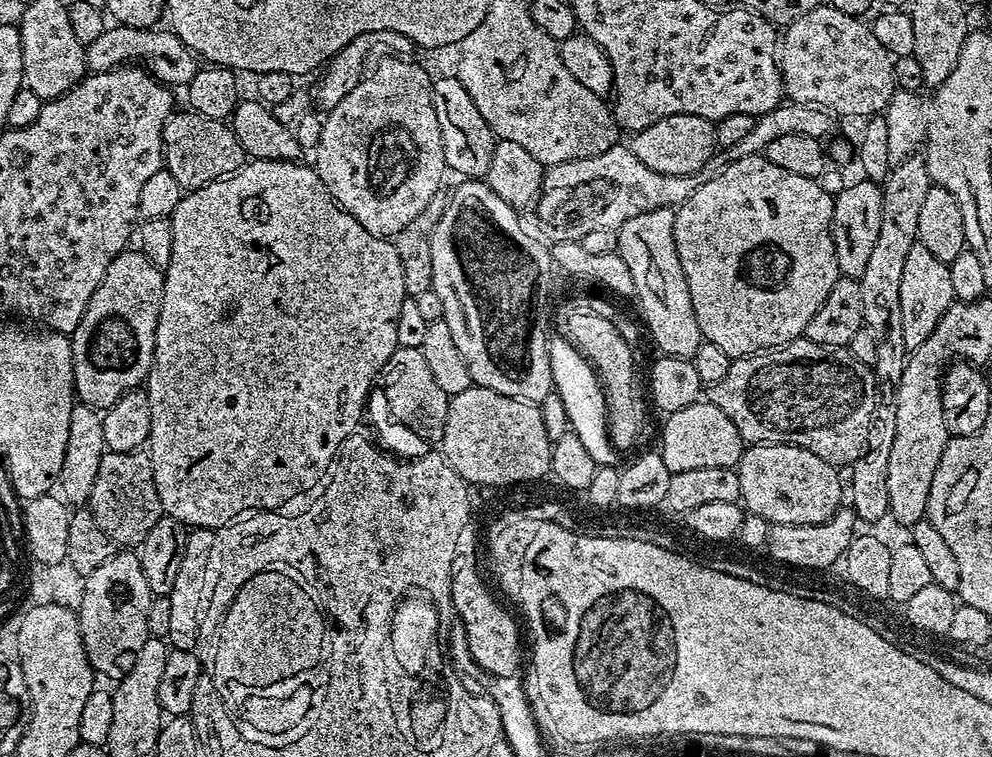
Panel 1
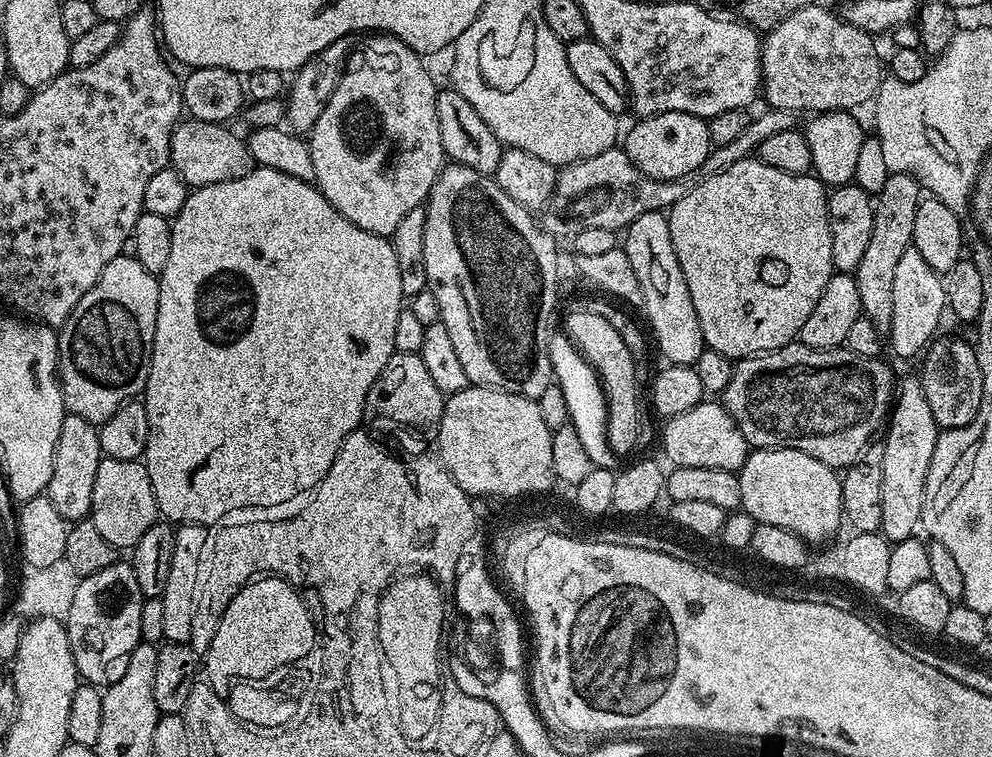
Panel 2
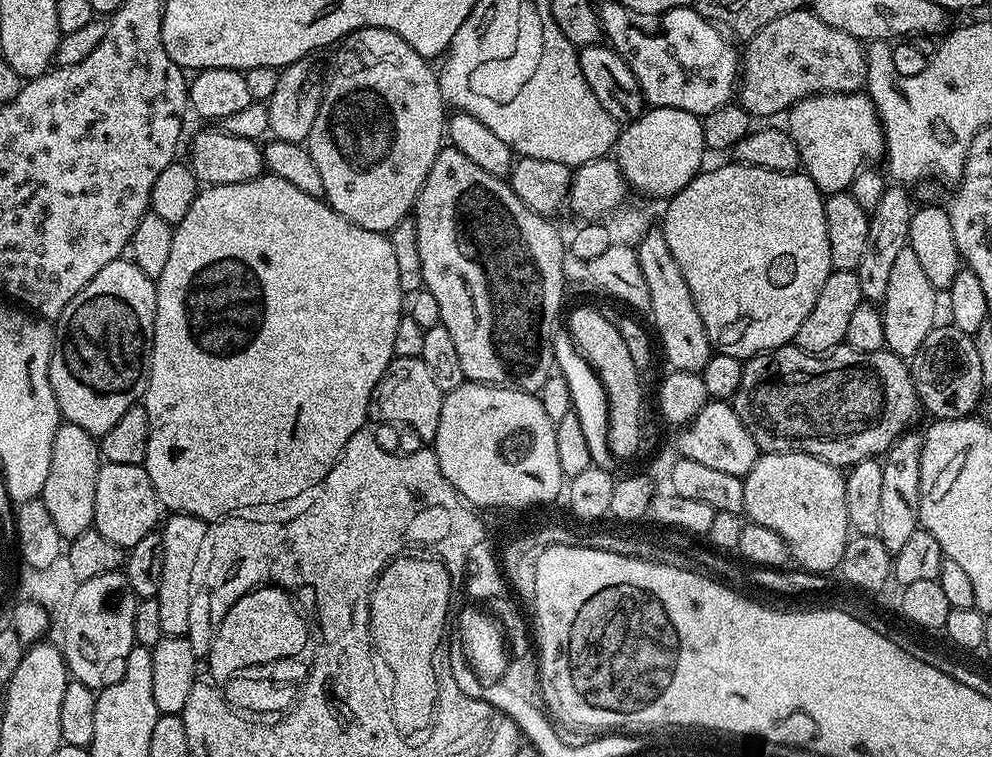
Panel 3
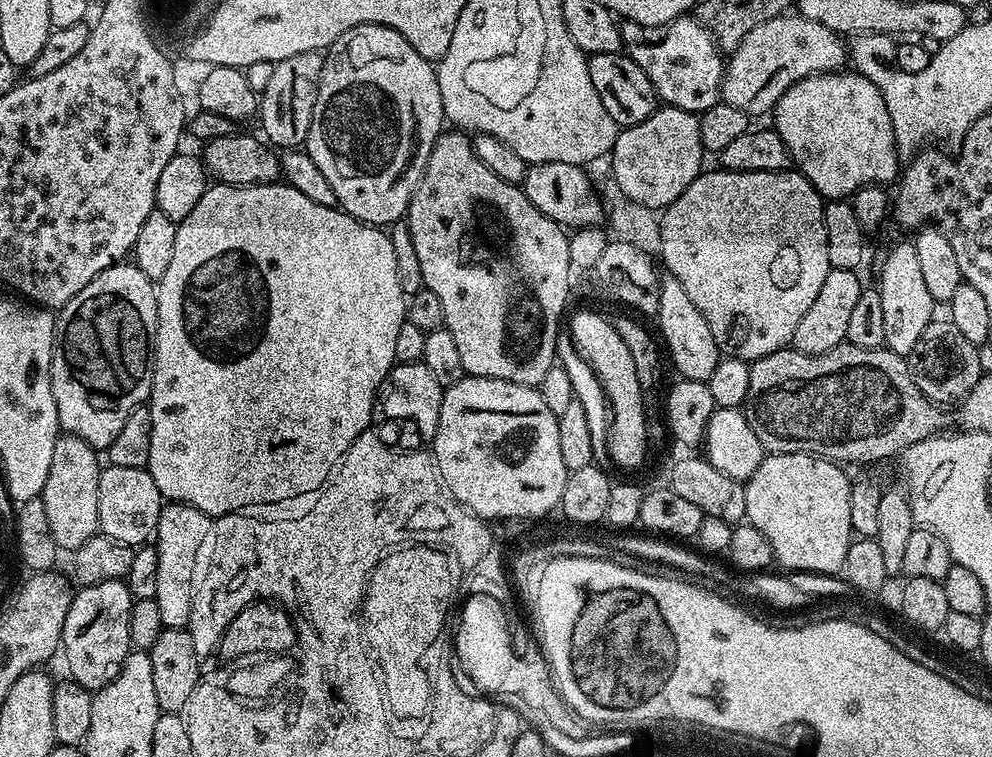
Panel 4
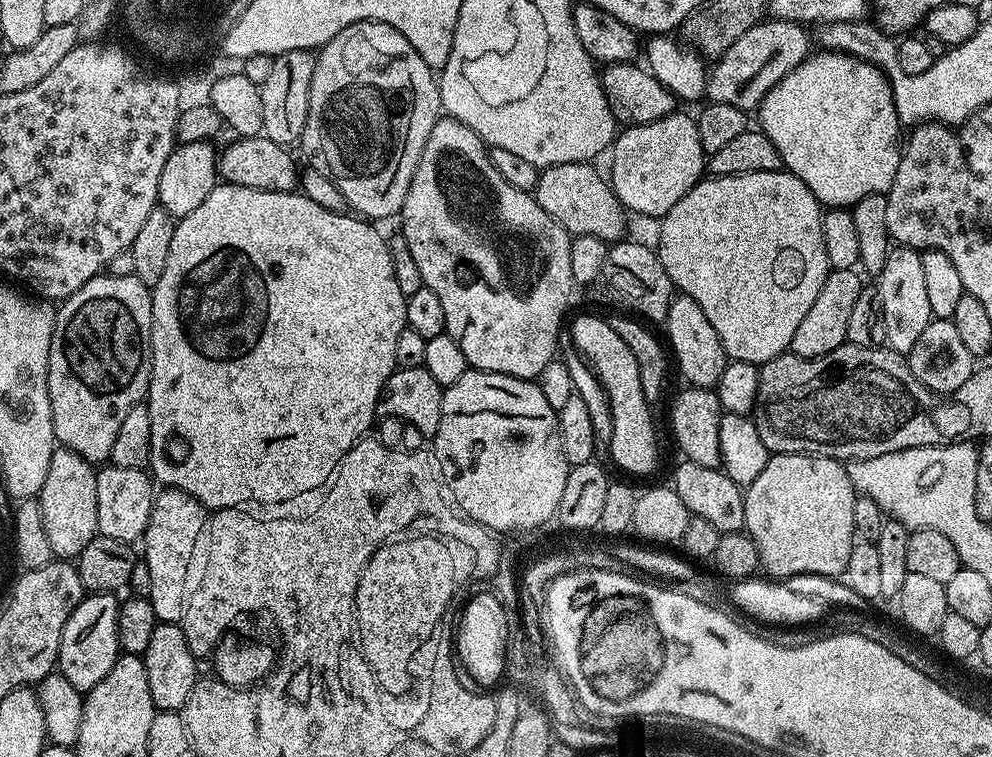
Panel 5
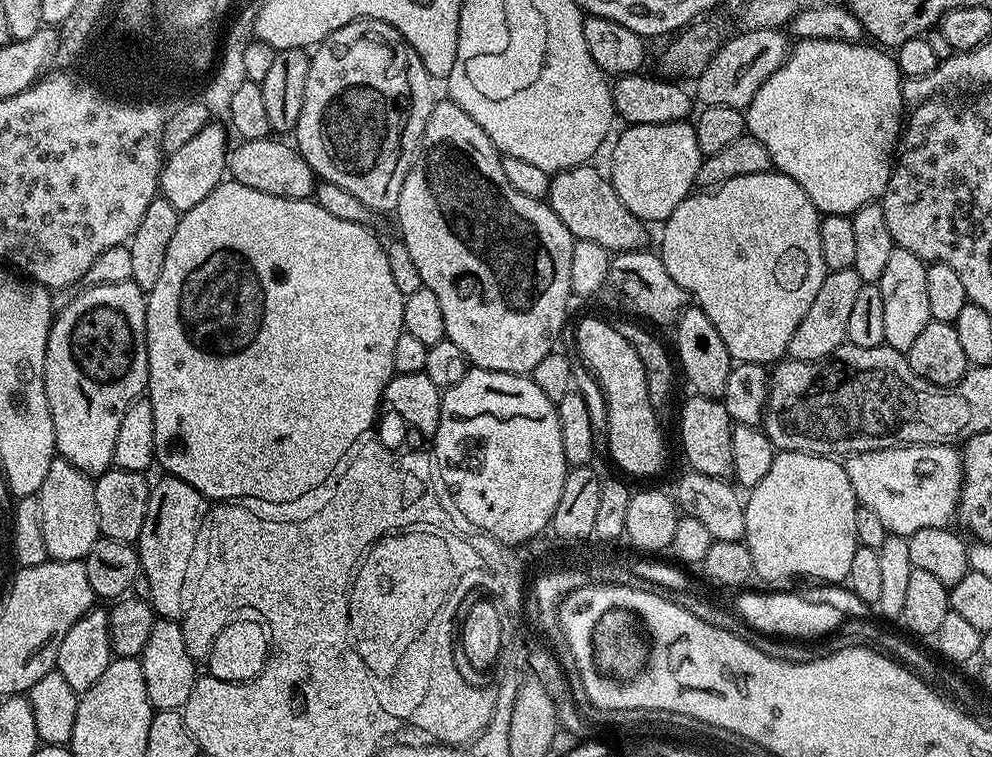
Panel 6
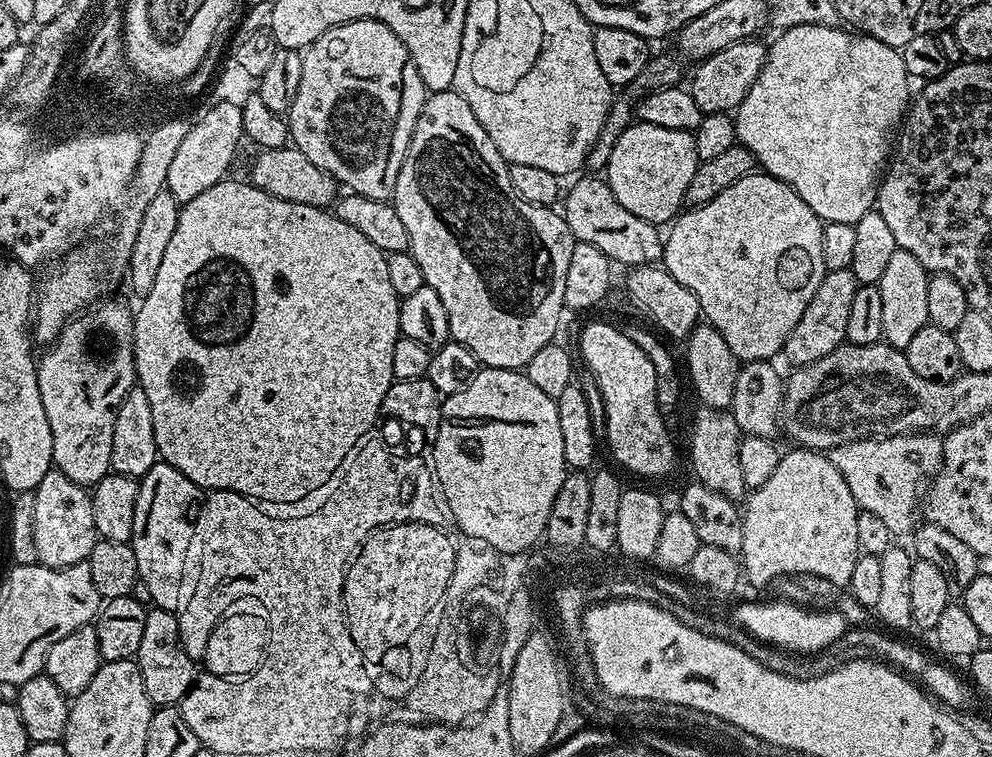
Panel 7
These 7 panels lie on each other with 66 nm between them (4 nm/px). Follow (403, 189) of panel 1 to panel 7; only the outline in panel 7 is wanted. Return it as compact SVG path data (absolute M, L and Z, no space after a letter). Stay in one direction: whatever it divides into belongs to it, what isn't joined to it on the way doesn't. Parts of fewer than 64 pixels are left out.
M351 20L327 28L313 44L303 49L301 62L297 93L286 113L291 143L302 150L314 166L334 177L337 185L344 187L345 184L349 193L371 200L388 200L426 99L424 83L418 78L418 70L406 46L402 46L402 38L377 20Z

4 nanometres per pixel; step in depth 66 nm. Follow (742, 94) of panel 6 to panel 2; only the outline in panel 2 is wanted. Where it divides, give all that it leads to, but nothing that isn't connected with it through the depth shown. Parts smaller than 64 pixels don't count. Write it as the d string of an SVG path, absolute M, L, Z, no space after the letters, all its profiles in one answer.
M814 2L802 10L794 10L794 14L790 14L782 22L778 22L772 28L767 29L766 35L763 37L760 46L762 100L765 100L763 103L770 108L777 108L778 110L786 110L787 112L797 114L803 114L804 111L808 111L808 114L823 114L837 110L856 110L859 104L864 104L867 100L869 103L875 97L877 90L880 89L880 81L882 79L882 60L880 64L880 56L876 53L876 44L872 40L875 39L869 33L858 30L858 26L850 26L848 22L841 20L835 11L831 12L828 8L819 8L819 3Z

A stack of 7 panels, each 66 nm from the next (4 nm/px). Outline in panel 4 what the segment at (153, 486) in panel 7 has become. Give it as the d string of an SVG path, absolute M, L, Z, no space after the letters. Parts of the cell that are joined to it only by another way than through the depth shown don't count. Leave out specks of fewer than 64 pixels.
M165 503L160 510L158 526L154 533L154 547L158 554L158 586L156 601L165 628L187 628L190 618L189 595L194 590L194 570L200 547L209 543L213 517L207 516L189 504Z

